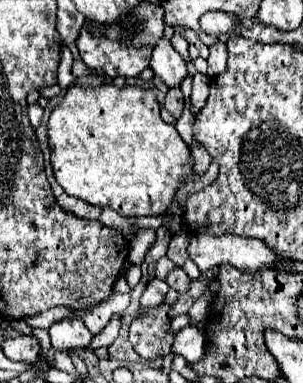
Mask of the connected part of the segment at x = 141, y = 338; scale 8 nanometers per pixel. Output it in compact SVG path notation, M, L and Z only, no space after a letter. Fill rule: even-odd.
M166 303L146 313L140 313L130 329L132 331L130 341L136 353L140 353L146 359L168 355L174 341L174 335L168 331L168 327L170 327L170 317Z

